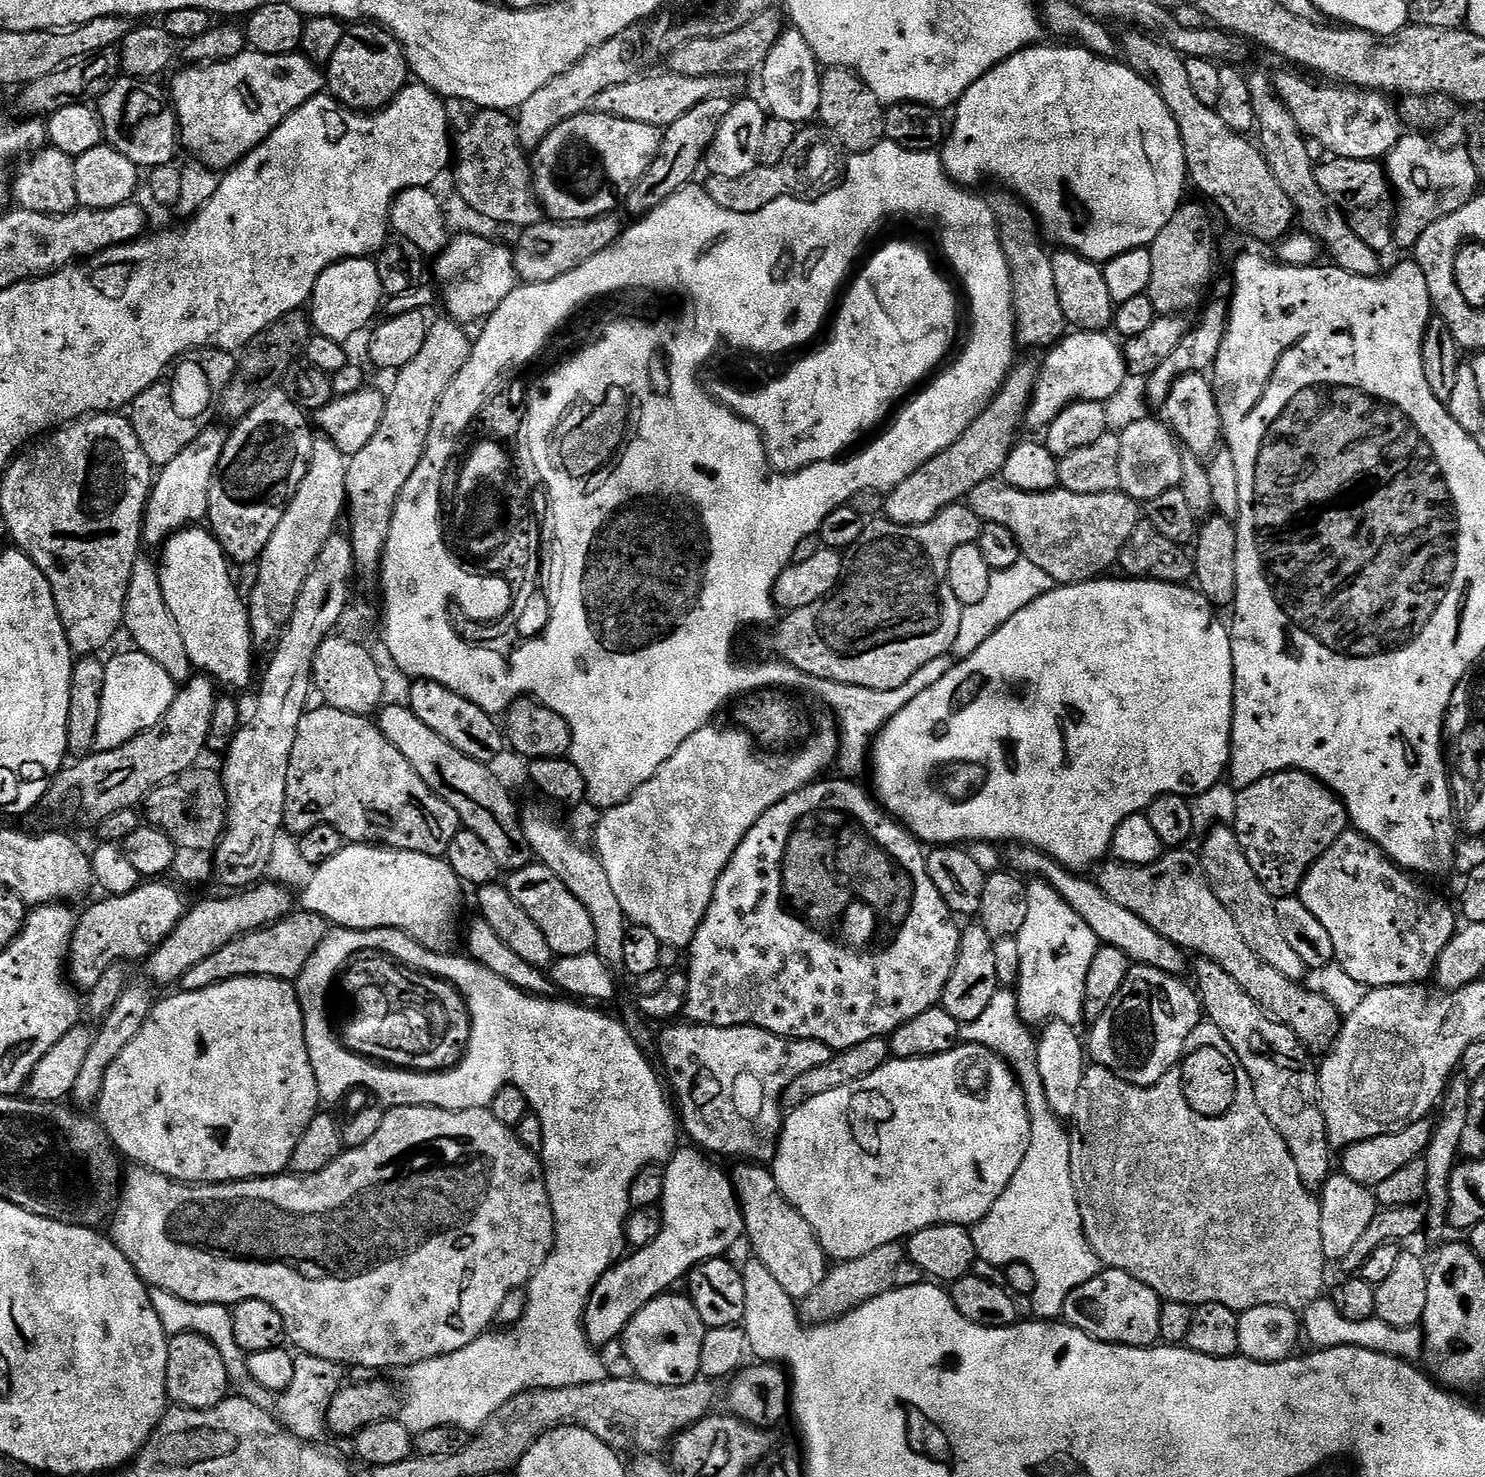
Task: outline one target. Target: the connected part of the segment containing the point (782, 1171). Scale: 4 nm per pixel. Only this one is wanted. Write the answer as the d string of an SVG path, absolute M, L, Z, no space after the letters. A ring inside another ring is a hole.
M961 1042L946 1054L923 1056L917 1060L889 1059L888 1063L874 1070L874 1074L866 1074L866 1078L858 1078L858 1082L838 1086L838 1090L826 1090L826 1094L818 1094L818 1098L810 1098L810 1102L791 1109L785 1115L784 1127L780 1129L778 1150L770 1171L778 1182L780 1195L798 1210L798 1214L802 1214L802 1218L806 1218L806 1222L810 1222L829 1261L839 1262L862 1258L862 1254L870 1254L870 1250L878 1250L878 1246L907 1241L918 1230L926 1230L930 1226L976 1225L986 1218L990 1206L1002 1198L1002 1190L1010 1186L1010 1178L1018 1174L1018 1166L1022 1166L1022 1158L1026 1158L1026 1150L1030 1150L1031 1133L1032 1115L1028 1113L1028 1103L1015 1072L994 1050L981 1044Z

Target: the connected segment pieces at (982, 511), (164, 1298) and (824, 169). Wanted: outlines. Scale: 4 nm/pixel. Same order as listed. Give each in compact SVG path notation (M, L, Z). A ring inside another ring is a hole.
M1003 478L987 480L974 486L966 497L970 510L984 524L1006 526L1020 547L1020 555L1025 560L1034 562L1056 580L1057 585L1085 584L1105 575L1108 567L1115 565L1120 558L1122 546L1134 534L1134 530L1142 523L1142 508L1137 501L1132 500L1125 492L1107 492L1106 494L1074 494L1059 486L1048 492L1027 492L1010 486Z
M153 1288L150 1291L150 1302L154 1306L154 1314L158 1314L164 1331L169 1337L177 1336L183 1332L197 1332L205 1336L210 1342L214 1342L214 1346L218 1346L218 1350L222 1354L222 1362L226 1362L228 1367L229 1381L236 1384L241 1393L247 1399L253 1400L255 1404L268 1406L273 1403L273 1393L267 1392L265 1388L256 1382L256 1379L250 1374L248 1369L248 1356L242 1350L242 1346L238 1346L238 1342L234 1338L234 1322L232 1321L232 1313L223 1304L199 1304L198 1302L186 1302L186 1298L178 1298L174 1294L170 1294L166 1290L158 1290Z
M804 126L797 131L794 143L790 145L790 150L786 150L782 162L760 164L750 170L750 174L742 174L742 178L709 175L706 187L710 198L714 198L714 202L718 202L726 210L734 210L736 214L754 214L783 196L812 198L831 189L845 171L846 153L840 140L829 128L812 127L814 126Z

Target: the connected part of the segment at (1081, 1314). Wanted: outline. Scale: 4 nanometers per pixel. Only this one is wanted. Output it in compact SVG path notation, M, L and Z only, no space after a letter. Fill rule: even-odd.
M1104 1268L1090 1282L1078 1286L1066 1298L1063 1319L1095 1340L1107 1344L1125 1344L1135 1348L1150 1348L1161 1343L1158 1318L1162 1314L1160 1295L1146 1282L1138 1282L1126 1270Z

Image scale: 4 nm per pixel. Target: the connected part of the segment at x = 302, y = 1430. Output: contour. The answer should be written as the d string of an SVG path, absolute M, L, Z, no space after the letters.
M301 1352L297 1353L293 1360L294 1382L275 1399L272 1410L273 1416L283 1428L304 1443L317 1446L325 1445L323 1443L330 1436L327 1423L329 1402L343 1387L344 1381L342 1380L344 1372L346 1372L345 1367L334 1363L332 1360Z

